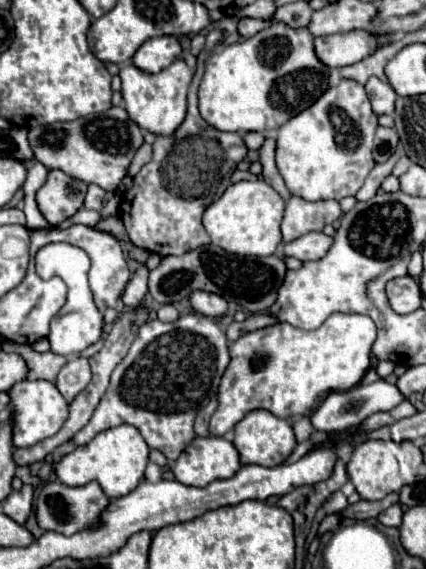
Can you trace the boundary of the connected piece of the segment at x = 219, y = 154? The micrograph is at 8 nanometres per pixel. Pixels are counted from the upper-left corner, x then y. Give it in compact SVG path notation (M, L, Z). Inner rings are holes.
M210 30L206 34L206 46L198 54L198 72L194 74L194 82L188 94L188 114L184 124L172 136L156 136L152 144L154 156L142 166L142 170L134 176L134 184L124 192L120 204L120 218L134 246L140 246L158 256L184 254L194 250L196 246L210 244L210 236L202 226L202 214L206 206L210 206L228 186L230 174L238 166L238 162L246 156L248 148L238 132L226 134L220 130L212 130L212 126L198 112L198 82L204 66L204 58L210 54L210 48L218 44L222 38L222 30Z

